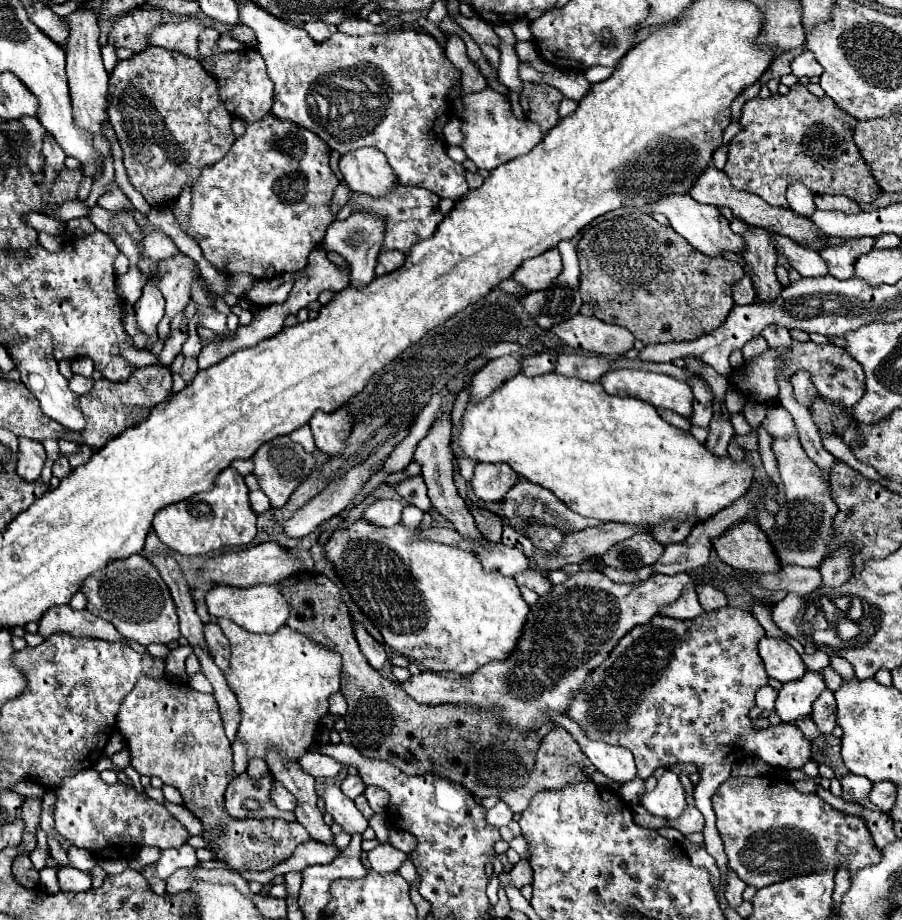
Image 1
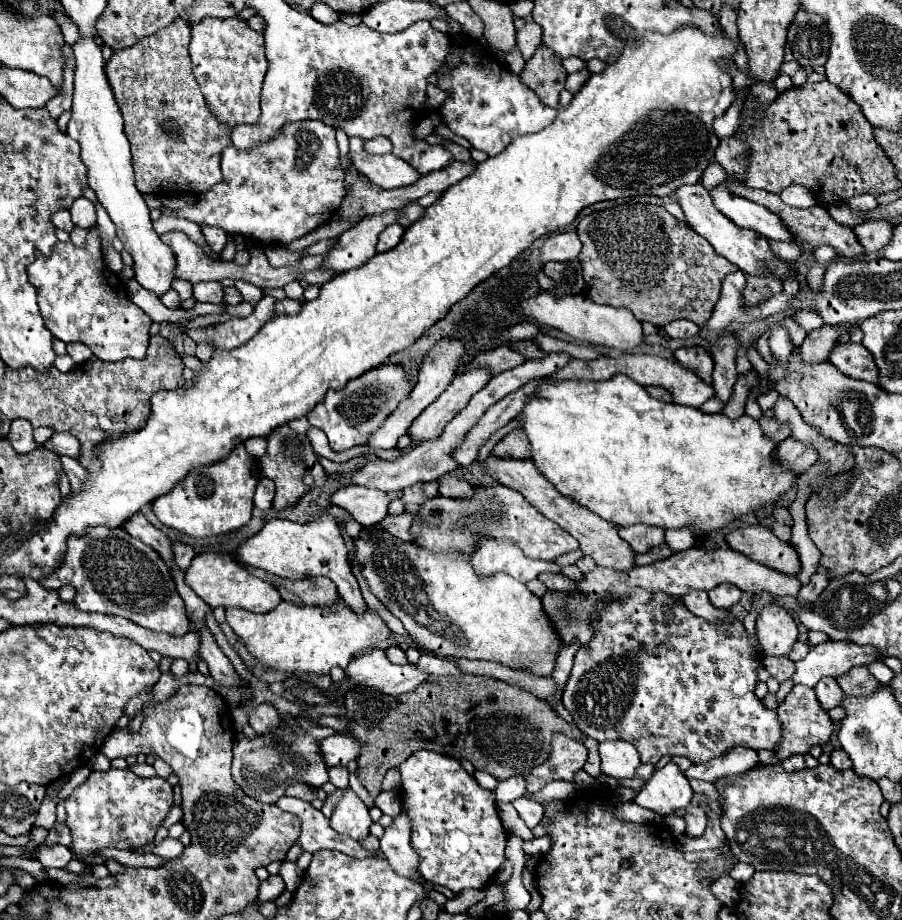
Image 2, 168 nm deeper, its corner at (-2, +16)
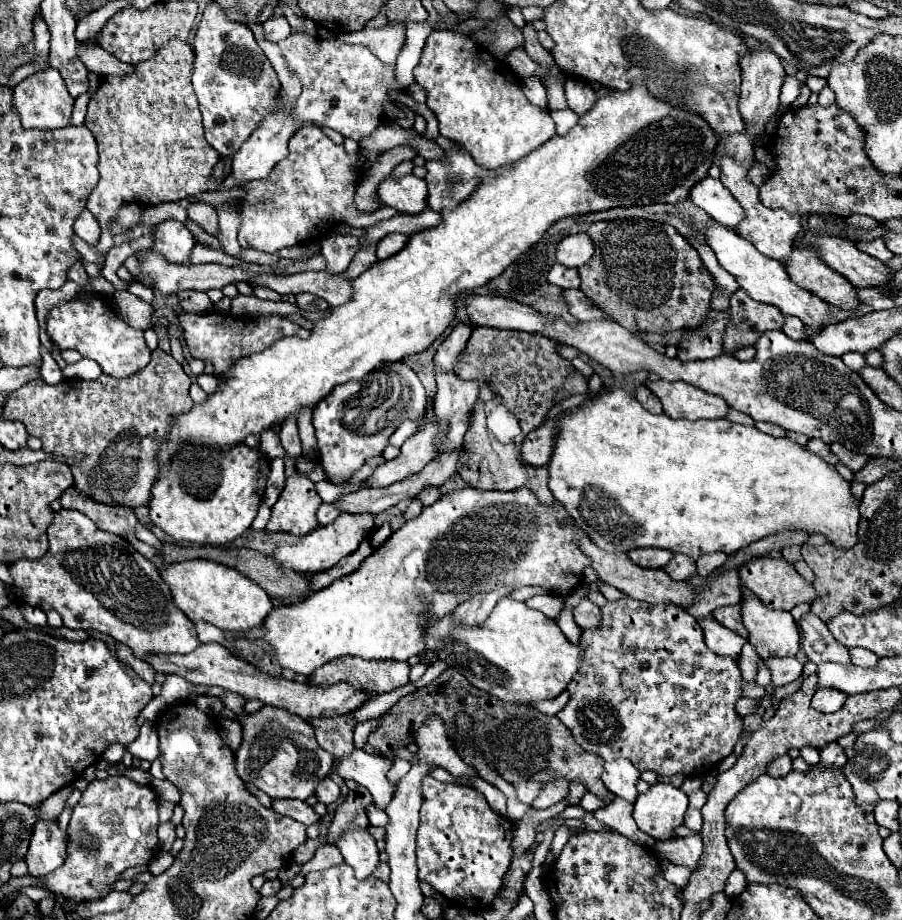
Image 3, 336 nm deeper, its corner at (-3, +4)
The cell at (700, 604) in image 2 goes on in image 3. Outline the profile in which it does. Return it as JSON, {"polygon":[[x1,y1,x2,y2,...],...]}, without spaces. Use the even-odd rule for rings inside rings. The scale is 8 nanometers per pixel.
{"polygon":[[701,620,699,622,703,632,705,632,705,644,711,652,719,654,719,656,727,656,727,658,737,658,743,644,747,640,743,640,741,636,737,636,735,632,729,632,727,628,723,628,717,620]]}

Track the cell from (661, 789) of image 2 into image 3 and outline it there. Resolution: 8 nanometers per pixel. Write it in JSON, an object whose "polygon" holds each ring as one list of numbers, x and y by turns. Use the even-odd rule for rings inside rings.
{"polygon":[[659,782,637,796,633,804,633,820,639,830,655,840,669,840,675,836,675,828,683,824,687,806,689,800,679,788]]}

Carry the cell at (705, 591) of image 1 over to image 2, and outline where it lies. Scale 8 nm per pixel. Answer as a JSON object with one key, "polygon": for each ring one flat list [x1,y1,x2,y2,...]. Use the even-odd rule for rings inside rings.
{"polygon":[[720,584,718,588,708,590,708,598,716,608,732,608,740,600,742,592,740,588,734,588,732,584]]}

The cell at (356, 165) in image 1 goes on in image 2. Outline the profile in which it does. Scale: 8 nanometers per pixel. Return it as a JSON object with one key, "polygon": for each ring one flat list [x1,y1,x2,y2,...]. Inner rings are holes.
{"polygon":[[350,138,350,158,360,174,380,188,402,188,414,184,420,174,402,158,388,154,370,154,364,150,364,140]]}

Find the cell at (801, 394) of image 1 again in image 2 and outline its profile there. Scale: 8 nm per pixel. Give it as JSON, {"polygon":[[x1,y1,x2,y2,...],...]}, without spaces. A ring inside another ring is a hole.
{"polygon":[[824,324,822,328,810,332,802,346,798,348,798,356,804,364,818,364,818,362,826,362,830,350,834,348,834,344,838,342,838,336,842,332,848,332,848,324,840,324,840,326,828,326]]}

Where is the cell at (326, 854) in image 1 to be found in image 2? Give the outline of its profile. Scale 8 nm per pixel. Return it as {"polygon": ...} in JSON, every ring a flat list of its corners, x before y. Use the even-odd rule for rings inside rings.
{"polygon":[[282,796,282,800,278,800,276,804,282,810,292,812,292,814,296,814,300,818,302,832,300,832,300,838,298,838,298,846,304,852,312,852,314,854,318,850,328,848,328,850,344,852,344,854,348,854,352,858,366,858,366,856,380,856,380,858,384,858,380,850,376,854,372,854,372,852,364,850,356,840,334,832,334,828,330,826,330,820,320,810,316,810,310,802]]}

